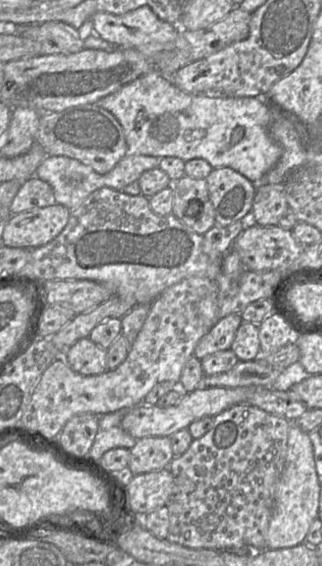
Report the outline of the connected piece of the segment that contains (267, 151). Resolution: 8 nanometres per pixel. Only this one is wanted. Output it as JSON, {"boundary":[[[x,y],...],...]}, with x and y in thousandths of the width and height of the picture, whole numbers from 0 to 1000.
{"boundary":[[[469,125],[311,173],[295,184],[351,201],[376,219],[398,272],[553,277],[575,286],[621,279],[640,283],[658,297],[711,295],[789,325],[814,322],[876,274],[876,261],[835,239],[848,193],[823,173],[599,168],[553,157],[519,134]]]}

